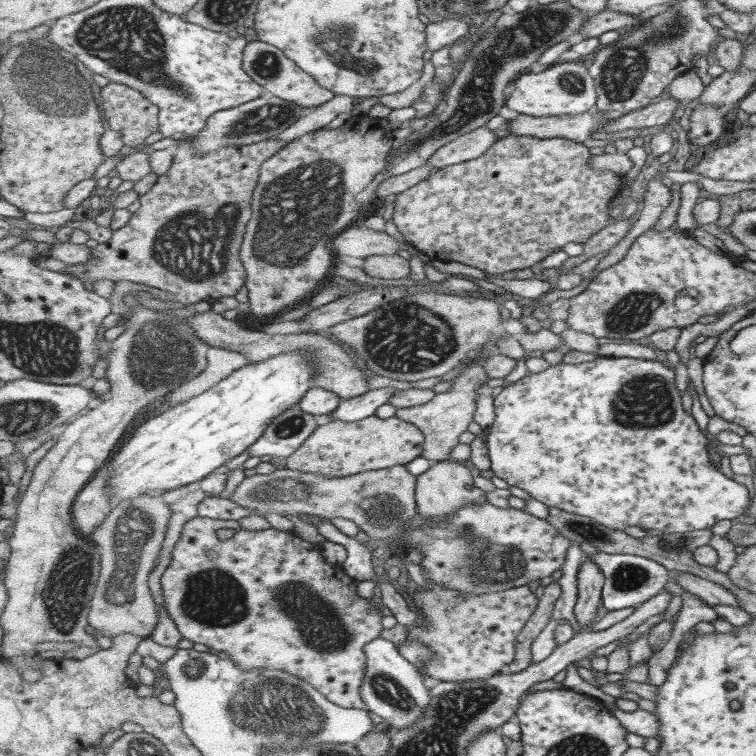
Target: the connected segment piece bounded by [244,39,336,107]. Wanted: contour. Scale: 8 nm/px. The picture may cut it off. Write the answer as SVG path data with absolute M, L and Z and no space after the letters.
M258 39L252 41L245 52L244 66L260 84L264 85L267 92L280 98L297 102L305 107L318 107L336 98L336 92L326 88L315 76L305 71L292 57L275 44L270 44Z

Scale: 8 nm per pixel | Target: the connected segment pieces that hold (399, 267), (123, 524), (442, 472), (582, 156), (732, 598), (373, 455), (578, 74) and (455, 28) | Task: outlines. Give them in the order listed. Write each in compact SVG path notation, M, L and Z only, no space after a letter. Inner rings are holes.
M395 255L369 256L363 266L366 274L372 277L385 279L410 278L412 276L412 264L408 258Z
M143 495L113 508L110 516L106 518L106 522L102 526L98 526L96 532L92 534L91 539L98 544L100 551L102 551L102 574L100 574L100 582L98 582L94 600L92 600L92 610L88 616L88 623L97 631L101 631L104 636L112 639L126 633L136 634L142 639L154 636L161 621L161 614L158 612L156 600L152 596L150 574L158 566L172 515L173 511L170 504L164 503L159 495Z
M447 460L432 463L432 467L419 476L417 501L419 503L419 519L425 523L434 516L454 515L463 506L488 503L486 492L476 486L476 478L468 466L461 461Z
M519 134L502 137L495 143L494 148L484 156L439 169L438 172L430 175L430 178L417 184L414 188L405 190L394 197L396 199L394 222L401 234L416 249L420 249L433 260L462 262L468 266L479 268L488 275L497 276L504 274L504 272L512 272L512 270L524 270L530 266L538 266L539 268L539 262L548 258L550 254L562 250L565 244L570 244L570 242L586 244L606 226L606 222L608 222L606 204L618 194L622 182L620 182L620 174L611 170L600 170L593 166L594 156L588 146L584 146L580 141L564 137L538 138L537 136L520 136Z
M672 571L671 576L686 592L699 596L709 605L741 607L735 594L711 580L682 571Z
M372 416L368 419L355 422L334 420L328 424L322 424L312 434L306 442L286 459L286 468L300 470L302 472L312 472L314 474L323 474L324 476L352 476L362 475L364 472L392 468L392 466L410 464L418 456L424 456L427 436L418 426L408 423L395 416L393 418L380 418Z
M579 61L553 64L548 68L542 68L540 73L530 71L522 74L516 80L516 89L513 90L508 100L508 106L511 110L536 118L585 114L598 103L597 81L591 75L590 66L581 65Z
M452 16L444 22L442 22L442 18L440 18L440 22L432 19L427 28L429 50L434 53L438 52L441 48L455 44L465 34L468 34L467 30L469 30L470 25L461 21L461 18L460 16Z

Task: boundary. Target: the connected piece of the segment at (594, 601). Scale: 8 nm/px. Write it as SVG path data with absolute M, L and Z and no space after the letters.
M590 557L583 563L579 574L580 600L576 607L578 622L584 628L592 631L594 620L598 618L601 606L601 590L605 581L600 565Z

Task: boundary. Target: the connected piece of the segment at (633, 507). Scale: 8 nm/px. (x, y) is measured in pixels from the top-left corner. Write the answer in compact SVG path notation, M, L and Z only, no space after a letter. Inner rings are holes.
M607 358L596 361L567 364L562 362L546 372L528 373L526 377L506 387L496 399L496 423L486 430L488 446L490 447L493 469L498 477L509 485L527 491L531 497L549 507L558 507L566 512L576 513L593 518L596 522L623 531L628 526L640 526L648 533L674 534L675 532L690 532L712 528L721 520L733 520L747 512L752 500L748 488L739 484L737 479L726 477L720 469L710 461L708 455L708 439L700 431L698 424L682 406L682 397L676 389L675 372L657 362L657 360L640 360L640 358Z

